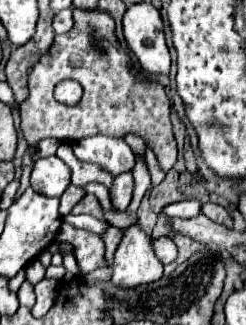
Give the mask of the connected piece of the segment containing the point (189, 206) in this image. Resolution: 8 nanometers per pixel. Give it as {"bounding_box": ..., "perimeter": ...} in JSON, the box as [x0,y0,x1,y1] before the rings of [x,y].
{"bounding_box":[162,200,202,218],"perimeter":[[[184,200],[184,202],[166,206],[166,210],[162,214],[178,216],[178,218],[192,218],[192,216],[198,216],[200,212],[202,212],[202,204],[198,200]]]}

